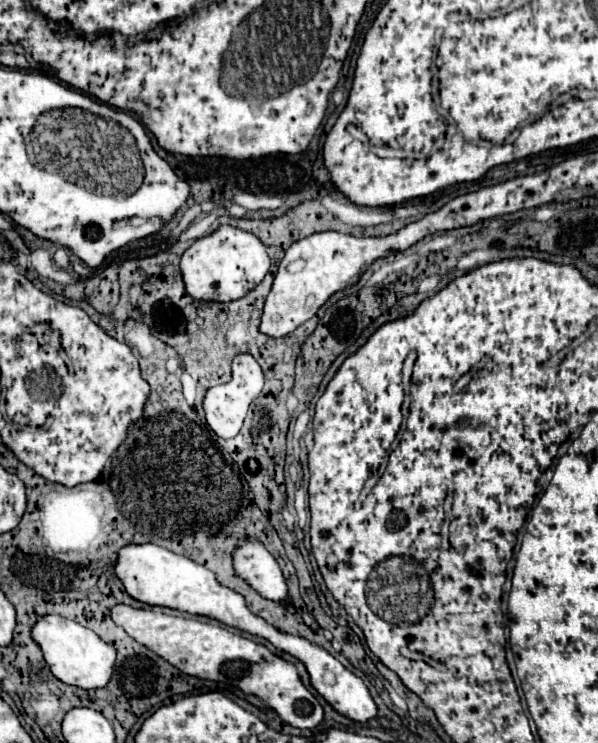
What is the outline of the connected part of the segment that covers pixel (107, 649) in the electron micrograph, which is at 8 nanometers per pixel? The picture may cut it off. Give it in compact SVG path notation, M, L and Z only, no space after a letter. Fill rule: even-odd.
M50 614L50 616L44 616L34 626L32 638L42 646L44 660L48 662L50 672L64 684L90 690L90 688L104 688L104 684L108 684L108 680L112 678L114 662L116 662L116 648L100 640L90 628L84 628L62 616Z

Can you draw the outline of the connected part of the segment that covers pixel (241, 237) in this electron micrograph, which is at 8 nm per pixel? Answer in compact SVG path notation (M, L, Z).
M222 226L216 232L198 238L180 260L180 271L184 276L186 292L196 300L232 302L248 294L256 284L262 282L264 272L270 268L270 258L262 242L240 228Z

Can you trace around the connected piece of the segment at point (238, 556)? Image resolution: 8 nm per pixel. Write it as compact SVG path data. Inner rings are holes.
M262 542L240 544L234 550L234 568L264 598L280 602L288 598L288 588L282 570Z

